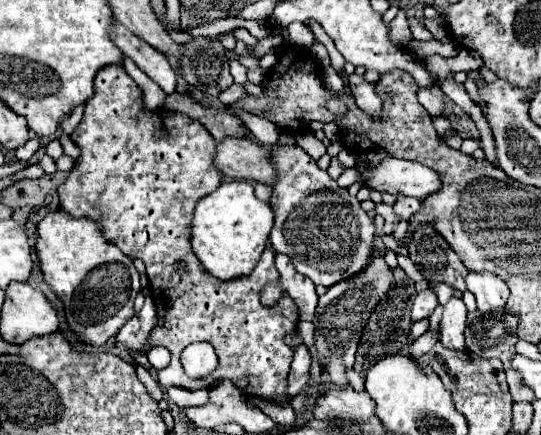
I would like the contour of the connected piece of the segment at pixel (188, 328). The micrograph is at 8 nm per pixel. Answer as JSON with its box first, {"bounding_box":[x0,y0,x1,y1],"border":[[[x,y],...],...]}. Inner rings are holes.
{"bounding_box":[57,67,299,405],"border":[[[107,67],[97,73],[95,79],[95,95],[85,103],[85,113],[79,127],[71,133],[73,143],[81,149],[81,155],[75,159],[73,169],[67,179],[57,187],[61,209],[73,217],[89,217],[99,221],[107,241],[115,243],[127,257],[141,259],[149,277],[149,291],[157,305],[157,325],[151,329],[147,337],[147,347],[163,345],[171,353],[171,363],[157,371],[157,381],[165,387],[183,387],[189,391],[197,391],[201,387],[213,387],[223,379],[235,383],[245,395],[269,399],[271,403],[285,405],[287,403],[287,373],[293,359],[293,349],[287,345],[285,337],[297,331],[299,313],[297,305],[289,295],[281,295],[275,305],[261,303],[261,291],[269,283],[279,281],[279,271],[275,269],[273,257],[275,253],[267,247],[257,267],[243,277],[237,279],[217,279],[205,271],[201,261],[189,249],[189,221],[195,209],[195,203],[207,193],[215,191],[223,175],[213,169],[213,149],[215,139],[209,131],[197,123],[189,121],[189,117],[157,111],[145,111],[141,91],[135,81],[125,73],[123,67]],[[193,341],[207,341],[215,347],[219,357],[219,367],[211,373],[209,379],[189,379],[179,367],[179,353],[185,345]]]}

